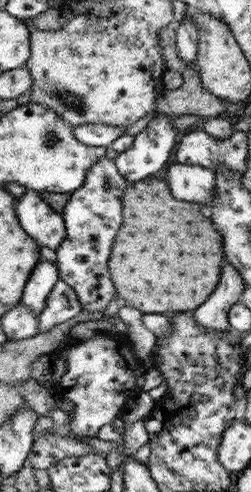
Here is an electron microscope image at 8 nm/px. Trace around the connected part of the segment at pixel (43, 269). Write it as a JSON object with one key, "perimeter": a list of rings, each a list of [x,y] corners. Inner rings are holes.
{"perimeter":[[[43,260],[33,270],[33,276],[25,292],[25,304],[29,305],[34,313],[40,314],[59,280],[58,266],[55,262]]]}

